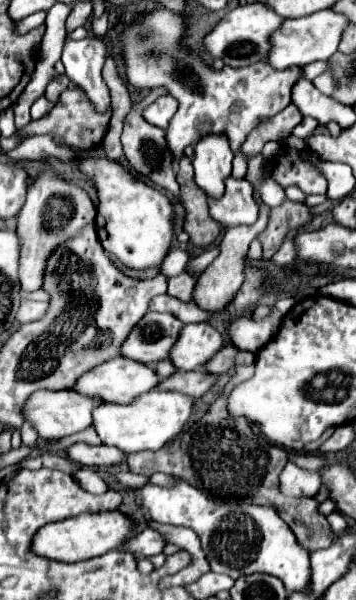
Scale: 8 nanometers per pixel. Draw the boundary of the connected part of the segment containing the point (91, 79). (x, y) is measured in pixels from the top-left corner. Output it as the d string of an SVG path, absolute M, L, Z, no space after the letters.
M87 36L83 40L65 40L63 46L63 64L65 74L75 82L89 100L97 106L99 112L109 108L109 88L101 78L101 68L107 58L107 46L103 38Z

